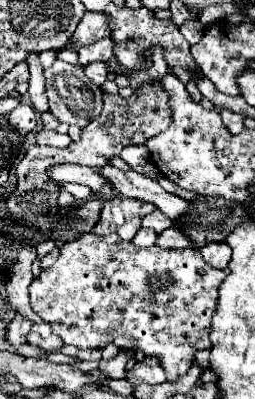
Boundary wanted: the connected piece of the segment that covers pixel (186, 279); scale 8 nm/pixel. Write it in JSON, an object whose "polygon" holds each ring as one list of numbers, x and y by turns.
{"polygon":[[88,232,74,242,62,246,58,260,42,270,30,284,32,310,46,320,64,344,76,348,98,348,116,344,118,348,140,348,148,356,158,356,168,382,184,376,198,350,210,348,210,320,216,310,218,286,226,272,208,266,198,248,162,250,158,246,136,248,132,242,120,240,118,234,96,236]]}

